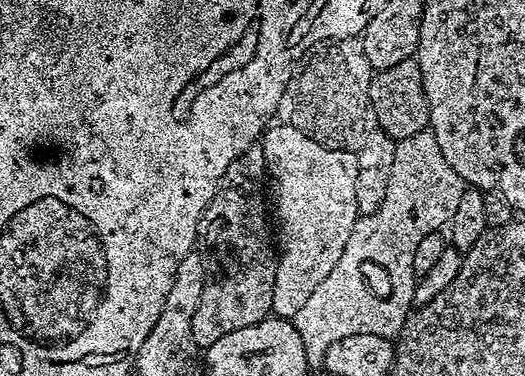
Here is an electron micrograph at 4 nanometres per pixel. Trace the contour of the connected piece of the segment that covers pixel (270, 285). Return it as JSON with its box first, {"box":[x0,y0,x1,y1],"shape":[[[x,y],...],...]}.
{"box":[192,144,278,348],"shape":[[[255,144],[228,164],[228,172],[224,172],[200,220],[198,242],[206,269],[206,287],[204,296],[200,296],[200,308],[196,308],[196,316],[192,316],[192,340],[196,340],[199,348],[216,344],[216,340],[220,340],[220,336],[228,336],[228,332],[240,332],[240,328],[248,328],[271,317],[278,255],[272,241],[271,223],[270,226],[266,223],[266,210],[268,214],[266,157],[261,145]]]}

